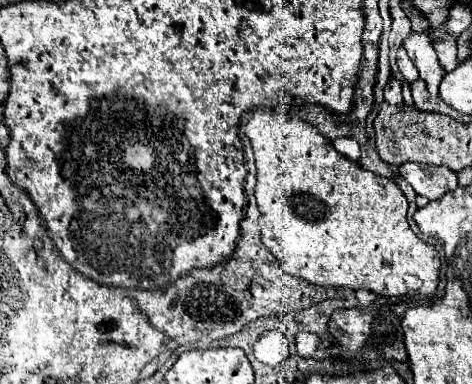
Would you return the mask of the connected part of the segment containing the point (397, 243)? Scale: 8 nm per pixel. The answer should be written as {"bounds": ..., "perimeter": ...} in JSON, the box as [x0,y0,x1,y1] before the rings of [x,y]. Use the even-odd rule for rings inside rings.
{"bounds":[244,110,440,296],"perimeter":[[[254,110],[244,126],[256,158],[256,200],[260,208],[262,244],[282,262],[284,272],[304,278],[314,286],[364,288],[382,296],[434,294],[438,286],[440,256],[432,244],[422,242],[408,226],[406,196],[398,186],[374,172],[364,170],[336,152],[306,120],[288,114]]]}

